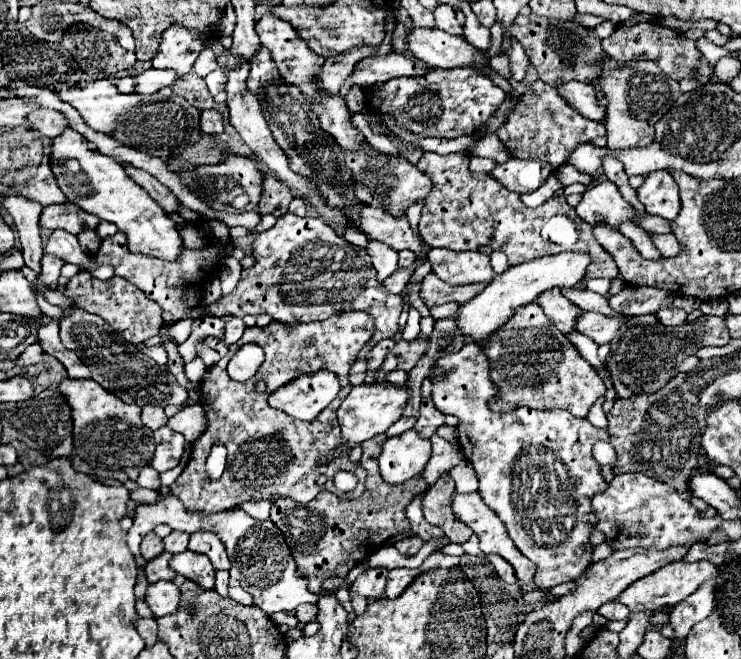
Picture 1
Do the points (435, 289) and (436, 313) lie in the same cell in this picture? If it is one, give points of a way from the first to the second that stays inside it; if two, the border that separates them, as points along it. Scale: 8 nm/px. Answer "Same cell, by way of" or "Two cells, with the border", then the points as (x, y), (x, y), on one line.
Two cells, with the border (430, 308), (442, 304), (447, 304), (451, 301), (456, 301), (460, 304)

